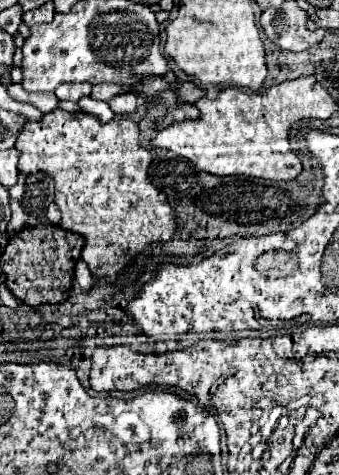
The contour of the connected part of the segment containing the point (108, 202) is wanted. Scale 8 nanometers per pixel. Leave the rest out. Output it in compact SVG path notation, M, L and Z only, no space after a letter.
M56 108L36 122L26 122L26 126L18 132L16 148L20 152L18 170L22 174L46 172L56 182L54 202L62 212L60 226L64 230L78 232L84 238L82 260L96 278L106 276L108 280L114 280L116 274L122 272L124 266L132 260L132 256L142 252L148 242L164 242L172 238L176 230L174 210L170 208L166 196L156 186L152 186L148 178L152 154L138 144L136 122L124 116L116 116L102 124L92 114L64 112Z

